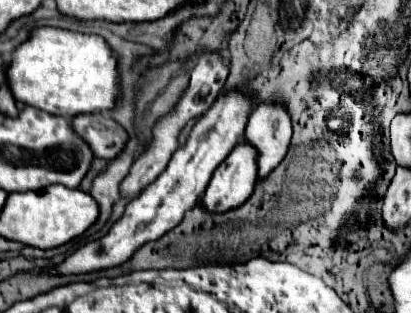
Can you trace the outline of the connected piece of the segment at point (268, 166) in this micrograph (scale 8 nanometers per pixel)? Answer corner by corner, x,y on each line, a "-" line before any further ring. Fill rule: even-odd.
261,101
251,111
245,139
259,149
259,177
265,177
275,169
289,147
291,141
291,117
285,103

